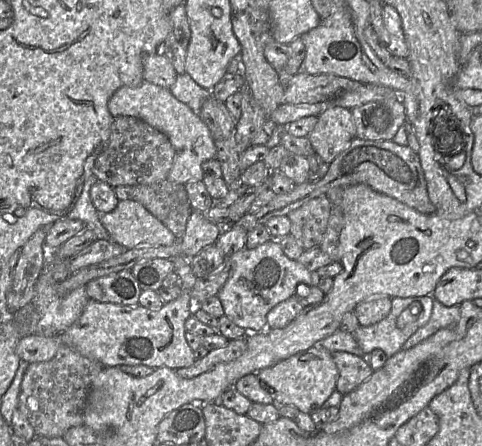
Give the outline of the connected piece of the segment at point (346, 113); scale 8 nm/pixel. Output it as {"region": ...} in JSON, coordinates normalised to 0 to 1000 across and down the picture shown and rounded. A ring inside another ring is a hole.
{"region":[[[689,240],[658,262],[658,274],[637,305],[651,341],[685,368],[739,307],[728,247]]]}

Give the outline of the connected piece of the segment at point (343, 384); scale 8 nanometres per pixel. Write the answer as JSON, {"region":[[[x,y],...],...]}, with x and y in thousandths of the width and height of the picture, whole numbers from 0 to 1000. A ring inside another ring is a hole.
{"region":[[[689,789],[689,800],[703,836],[695,874],[710,886],[734,874],[776,832],[759,798],[745,800],[720,789]]]}

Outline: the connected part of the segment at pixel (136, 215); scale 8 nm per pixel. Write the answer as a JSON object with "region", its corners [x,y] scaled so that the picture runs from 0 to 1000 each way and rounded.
{"region":[[[247,451],[226,478],[207,478],[207,498],[232,540],[261,558],[353,552],[367,534],[288,453]]]}

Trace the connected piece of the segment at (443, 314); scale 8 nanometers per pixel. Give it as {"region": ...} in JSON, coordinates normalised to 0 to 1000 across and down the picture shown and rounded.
{"region":[[[902,673],[890,720],[853,751],[838,769],[834,785],[859,778],[913,738],[942,731],[952,713],[952,684],[927,688]]]}

